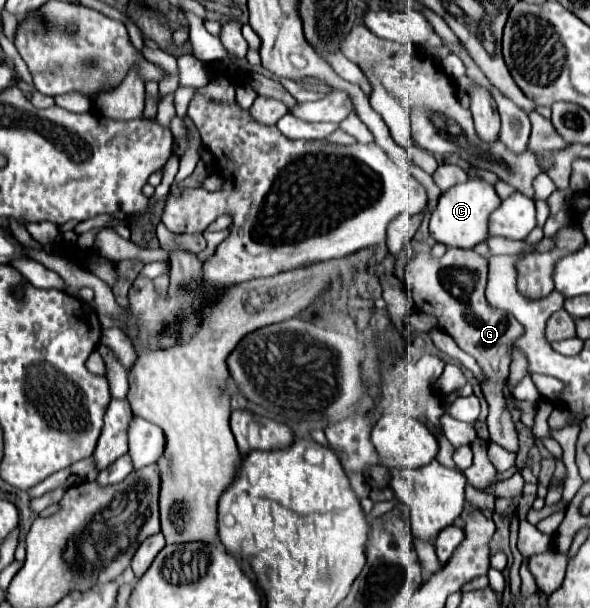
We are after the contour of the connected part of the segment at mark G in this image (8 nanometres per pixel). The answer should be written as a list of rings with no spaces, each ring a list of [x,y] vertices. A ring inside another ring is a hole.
[[[447,248],[441,258],[431,256],[431,252],[417,252],[407,268],[405,268],[405,290],[411,292],[415,308],[419,312],[433,314],[439,320],[443,332],[447,332],[461,350],[471,354],[477,364],[483,368],[487,376],[487,384],[483,386],[485,400],[489,402],[489,440],[503,446],[509,452],[517,452],[517,432],[511,420],[507,402],[503,398],[503,380],[509,376],[511,364],[511,346],[519,334],[523,334],[523,326],[519,322],[497,308],[491,308],[485,300],[485,284],[487,284],[487,260],[473,250]]]

